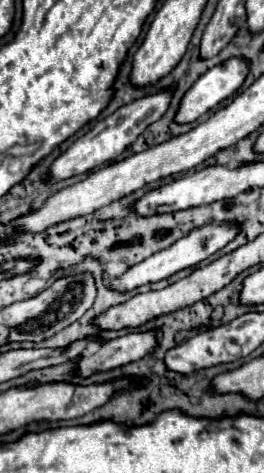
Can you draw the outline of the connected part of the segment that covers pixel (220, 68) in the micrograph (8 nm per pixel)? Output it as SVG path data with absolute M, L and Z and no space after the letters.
M228 59L208 69L184 93L180 107L174 115L174 121L192 123L204 113L212 111L214 107L218 107L218 103L228 99L242 85L246 75L248 75L248 63L244 63L244 59Z

